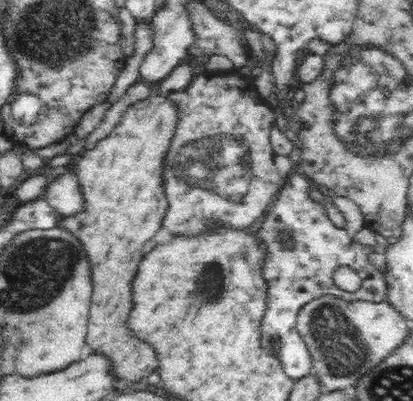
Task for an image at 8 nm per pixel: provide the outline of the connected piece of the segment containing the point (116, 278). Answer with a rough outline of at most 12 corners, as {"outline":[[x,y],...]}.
{"outline":[[154,92],[79,154],[87,345],[116,378],[158,368],[128,325],[142,243],[168,211],[180,107]]}

